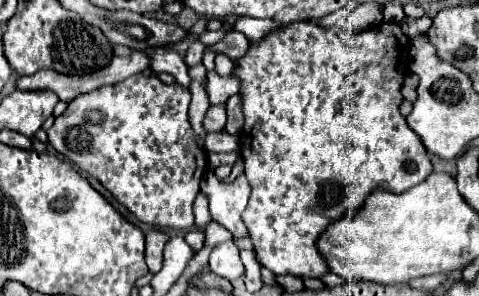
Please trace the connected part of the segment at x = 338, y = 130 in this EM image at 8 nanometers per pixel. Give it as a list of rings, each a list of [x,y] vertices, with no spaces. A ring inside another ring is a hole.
[[[292,22],[280,30],[274,30],[266,34],[260,42],[250,44],[248,52],[234,60],[234,70],[232,76],[240,80],[240,98],[242,98],[242,114],[246,118],[246,124],[240,132],[240,154],[244,160],[244,174],[248,178],[248,184],[252,188],[248,206],[242,214],[242,220],[246,228],[250,230],[250,240],[254,244],[254,250],[268,270],[272,270],[276,276],[278,274],[292,274],[300,278],[320,278],[322,274],[328,272],[328,266],[324,264],[324,258],[316,250],[316,240],[318,236],[326,230],[328,224],[336,222],[344,214],[350,214],[358,210],[366,196],[370,196],[378,188],[386,188],[392,192],[404,192],[416,184],[420,184],[428,174],[432,174],[432,162],[430,156],[420,142],[420,138],[410,130],[406,120],[400,114],[400,104],[402,104],[402,82],[408,74],[408,46],[404,42],[408,38],[402,32],[402,26],[398,22],[382,22],[374,28],[368,28],[364,32],[352,32],[352,28],[340,28],[340,26],[330,26],[324,28],[316,22]]]

